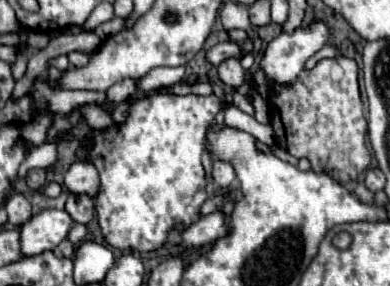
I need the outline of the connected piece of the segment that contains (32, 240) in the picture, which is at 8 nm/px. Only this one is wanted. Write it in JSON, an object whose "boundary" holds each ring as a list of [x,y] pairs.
{"boundary":[[[43,210],[35,214],[21,228],[21,248],[25,256],[35,256],[45,250],[53,250],[61,240],[67,238],[73,228],[73,218],[65,210]]]}

